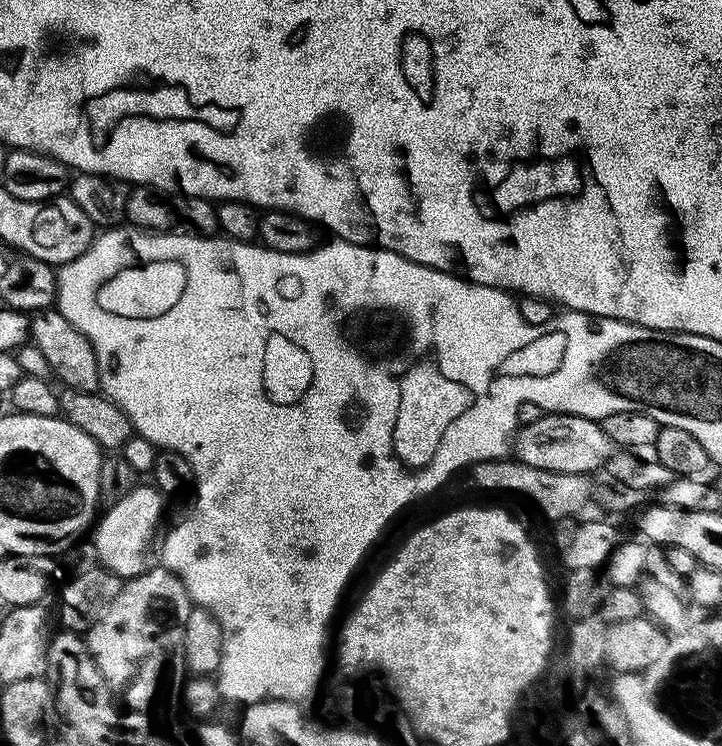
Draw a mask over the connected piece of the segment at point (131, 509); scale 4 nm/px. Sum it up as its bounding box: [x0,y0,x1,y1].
[94,486,166,578]

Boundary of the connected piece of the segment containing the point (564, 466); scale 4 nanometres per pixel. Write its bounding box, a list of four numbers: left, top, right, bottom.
[514,414,614,474]

